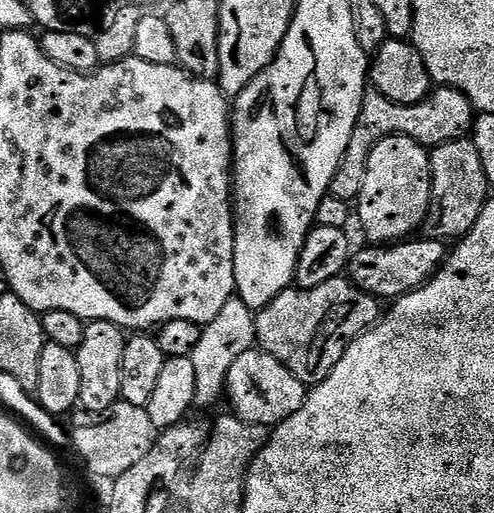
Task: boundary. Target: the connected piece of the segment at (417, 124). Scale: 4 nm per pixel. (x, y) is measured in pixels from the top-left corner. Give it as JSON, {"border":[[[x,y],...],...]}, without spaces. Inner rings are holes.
{"border":[[[441,86],[433,89],[427,98],[418,104],[398,104],[375,88],[364,91],[362,112],[358,116],[358,124],[354,124],[354,136],[350,136],[350,144],[346,144],[346,152],[338,164],[338,172],[332,181],[331,193],[338,200],[355,203],[362,192],[362,180],[366,180],[366,164],[370,160],[370,152],[383,138],[392,138],[401,134],[403,138],[412,138],[418,145],[425,148],[435,148],[450,140],[465,137],[471,131],[473,122],[478,117],[478,111],[472,101],[453,86]]]}

